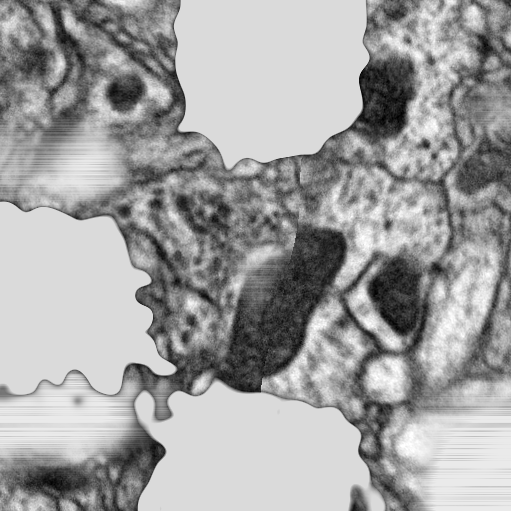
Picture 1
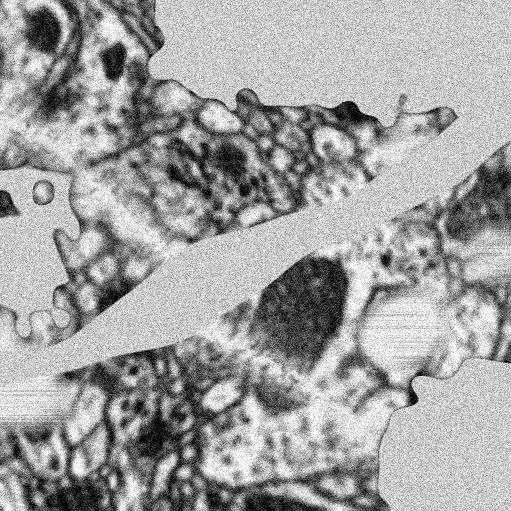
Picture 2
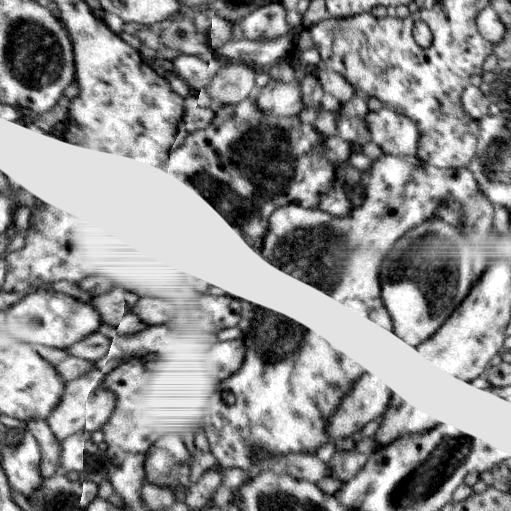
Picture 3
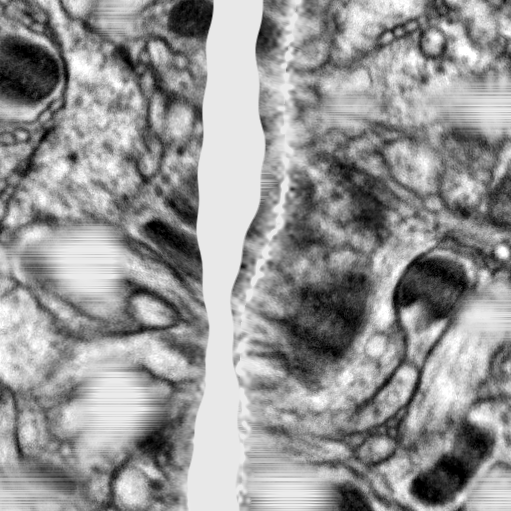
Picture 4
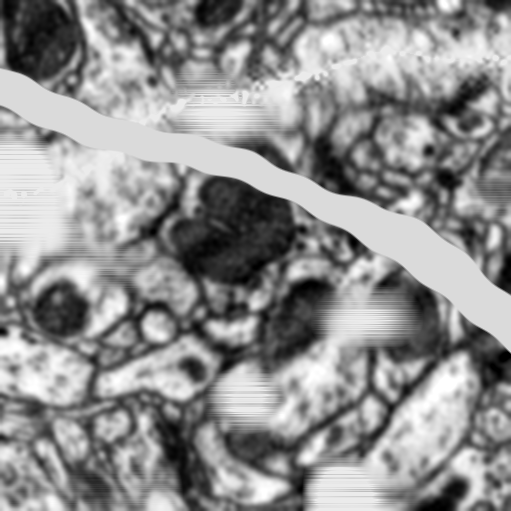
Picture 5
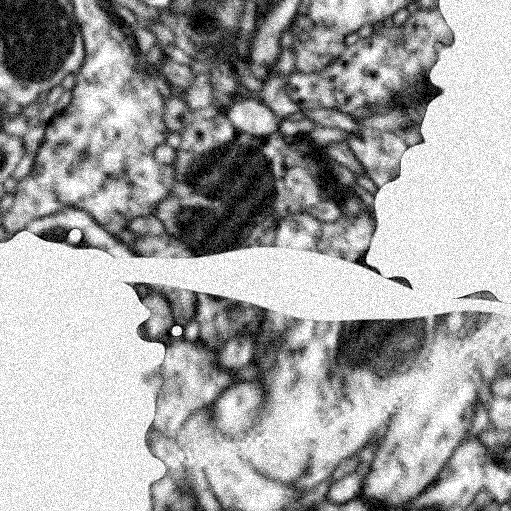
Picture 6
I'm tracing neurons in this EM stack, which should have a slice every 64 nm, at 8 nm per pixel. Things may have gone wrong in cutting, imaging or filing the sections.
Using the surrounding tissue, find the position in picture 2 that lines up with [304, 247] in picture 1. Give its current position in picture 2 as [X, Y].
[308, 277]

